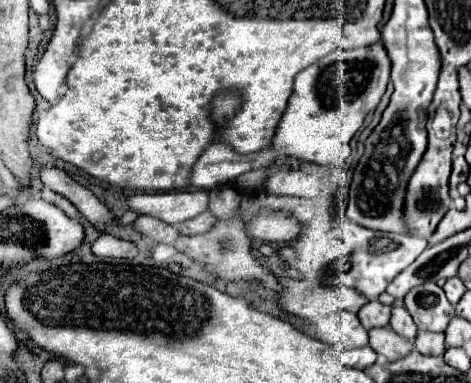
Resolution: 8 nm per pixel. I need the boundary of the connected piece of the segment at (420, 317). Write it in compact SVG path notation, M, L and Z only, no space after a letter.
M433 282L413 288L405 296L405 306L419 330L429 332L445 332L447 324L455 316L455 308L447 302L443 288Z

